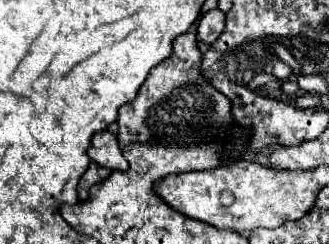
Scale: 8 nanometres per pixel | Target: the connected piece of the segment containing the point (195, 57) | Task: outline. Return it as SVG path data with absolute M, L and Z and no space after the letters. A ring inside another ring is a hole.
M198 20L194 22L192 30L176 38L172 42L172 58L166 58L160 66L152 68L146 82L140 86L136 100L124 104L118 110L118 144L124 148L126 144L176 144L176 146L188 146L188 144L204 144L204 142L218 142L218 144L232 144L232 104L224 94L220 94L210 80L200 74L200 62L202 62L202 52L198 48L196 40L196 26Z

